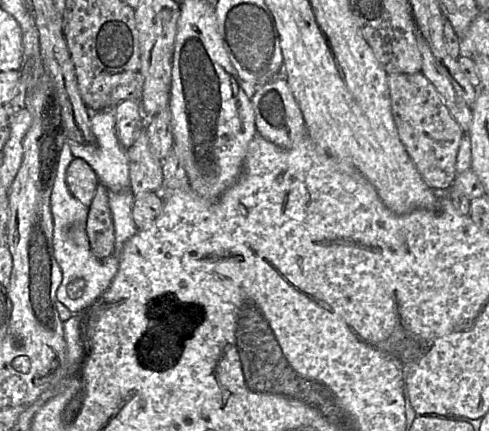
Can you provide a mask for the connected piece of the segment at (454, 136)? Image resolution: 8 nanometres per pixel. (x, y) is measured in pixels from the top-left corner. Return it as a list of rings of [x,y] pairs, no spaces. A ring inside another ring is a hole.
[[[421,71],[387,75],[393,119],[407,153],[430,187],[448,190],[456,178],[456,158],[464,131]]]

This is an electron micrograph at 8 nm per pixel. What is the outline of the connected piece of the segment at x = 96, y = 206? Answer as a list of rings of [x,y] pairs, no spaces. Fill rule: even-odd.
[[[100,183],[89,206],[86,231],[96,258],[107,259],[114,252],[115,230],[108,202],[109,190]]]

